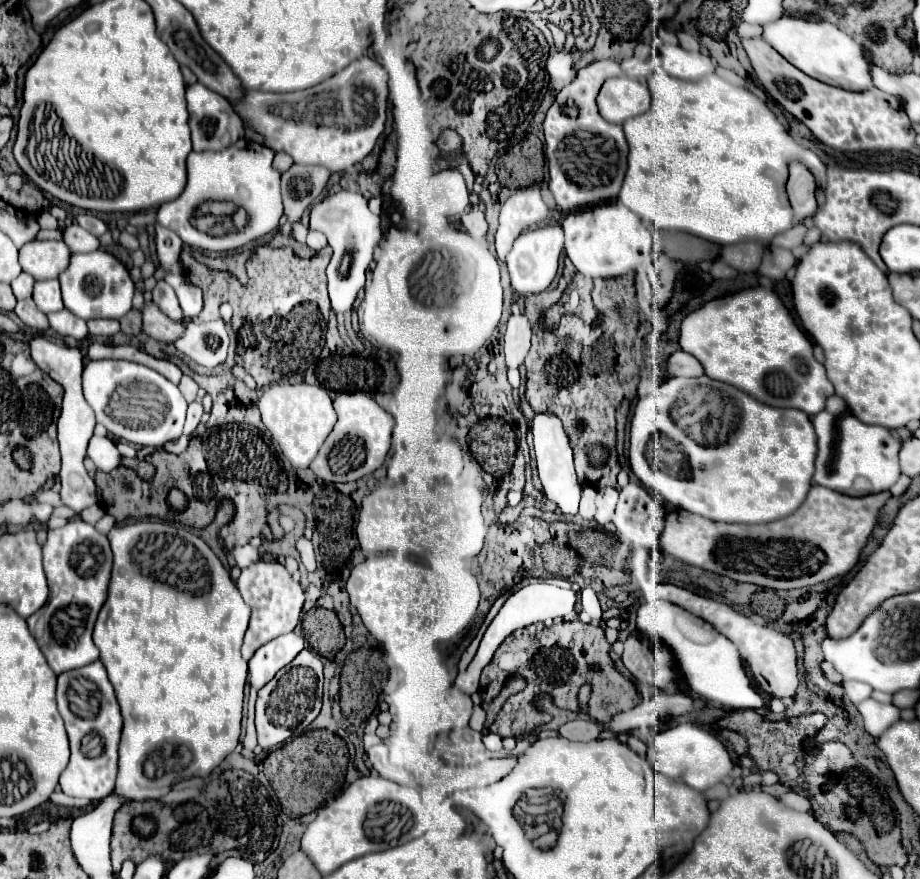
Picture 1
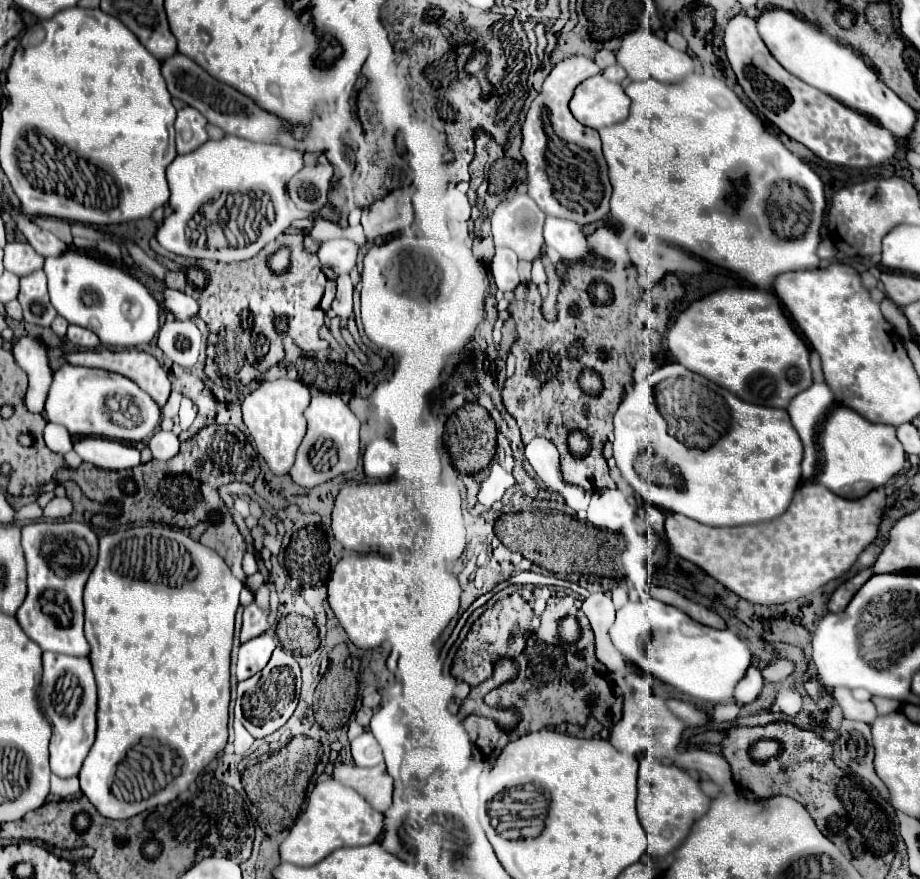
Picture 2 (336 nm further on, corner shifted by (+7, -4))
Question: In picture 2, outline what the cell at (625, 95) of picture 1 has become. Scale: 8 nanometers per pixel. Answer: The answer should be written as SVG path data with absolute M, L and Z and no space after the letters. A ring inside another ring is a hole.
M601 73L585 79L569 103L575 119L591 129L601 129L627 119L631 99L619 83L607 81Z

